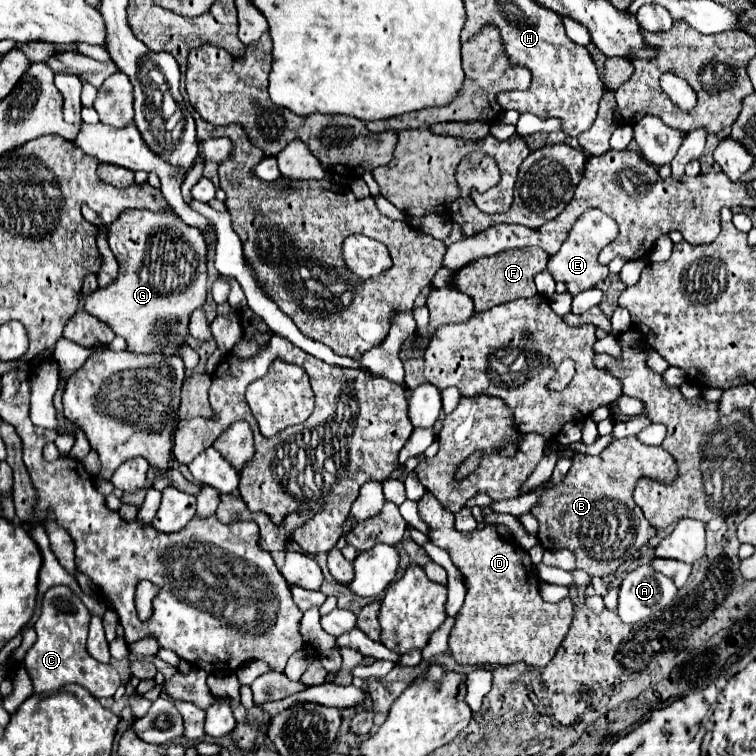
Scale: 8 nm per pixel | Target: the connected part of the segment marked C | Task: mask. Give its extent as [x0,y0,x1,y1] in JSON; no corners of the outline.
[24,586,120,698]

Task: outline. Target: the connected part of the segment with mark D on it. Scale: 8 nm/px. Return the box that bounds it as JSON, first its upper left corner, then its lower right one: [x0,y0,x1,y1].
[418,492,574,666]

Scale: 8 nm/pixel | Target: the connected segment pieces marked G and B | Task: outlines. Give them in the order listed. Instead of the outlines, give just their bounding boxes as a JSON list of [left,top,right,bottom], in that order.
[[84,210,206,356],[532,436,676,578]]

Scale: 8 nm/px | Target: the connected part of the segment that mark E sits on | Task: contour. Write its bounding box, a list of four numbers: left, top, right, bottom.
[548,210,618,296]

